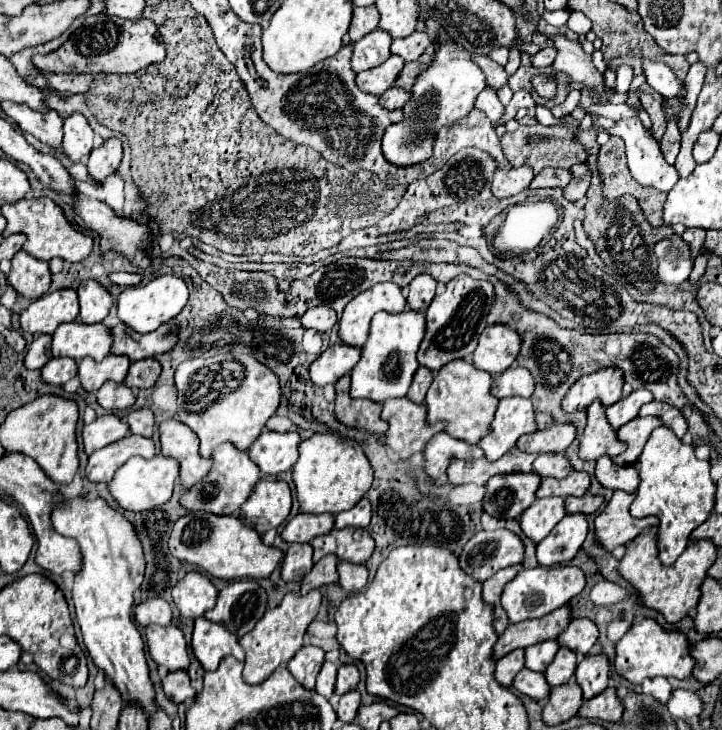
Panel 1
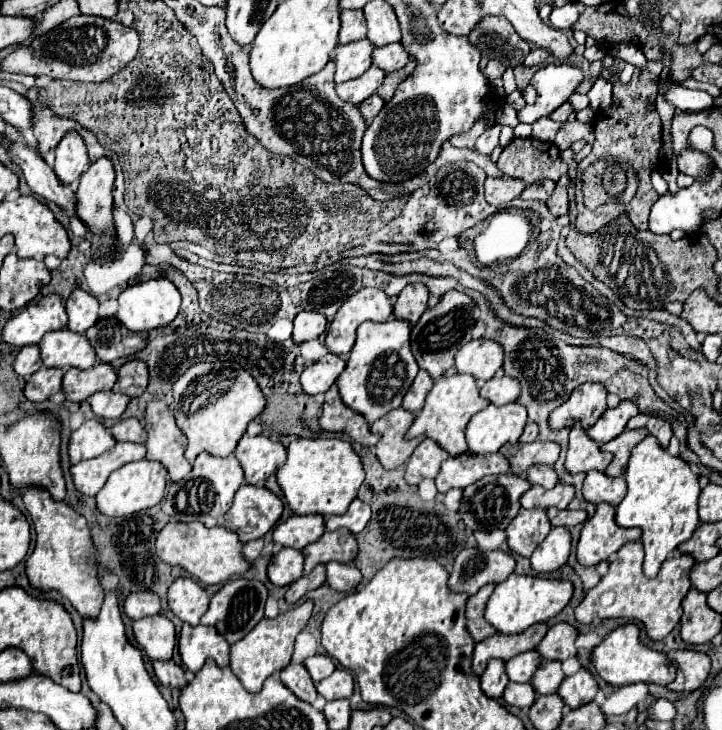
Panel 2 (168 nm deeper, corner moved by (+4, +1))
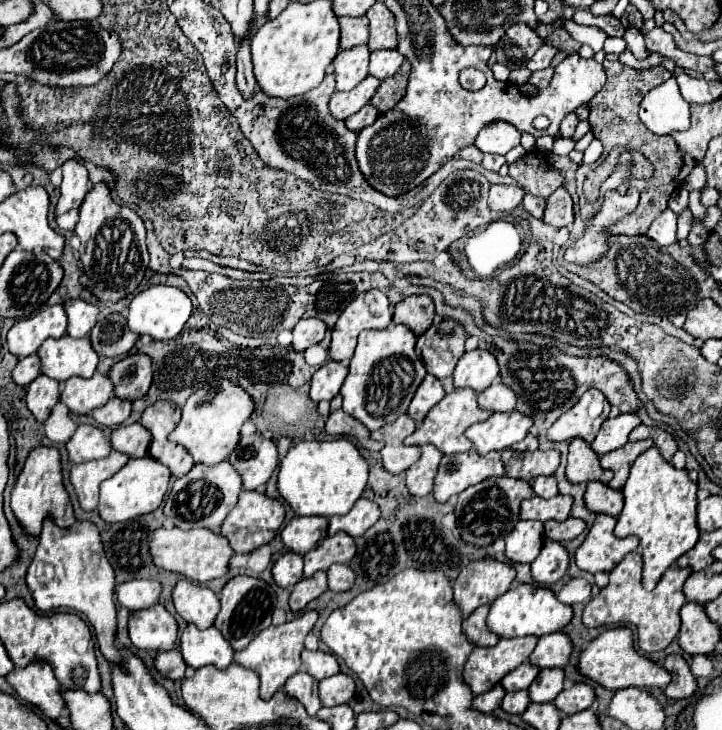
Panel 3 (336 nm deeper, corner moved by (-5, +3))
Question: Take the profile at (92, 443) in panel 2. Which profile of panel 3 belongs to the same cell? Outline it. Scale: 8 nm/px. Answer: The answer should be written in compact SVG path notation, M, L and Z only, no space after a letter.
M78 426L72 438L66 442L66 450L68 450L68 460L72 464L80 464L108 456L112 452L112 446L98 428Z

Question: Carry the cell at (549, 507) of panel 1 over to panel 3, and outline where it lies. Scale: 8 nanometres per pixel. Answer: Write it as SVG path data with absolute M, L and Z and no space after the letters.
M520 520L514 530L506 536L506 558L510 562L518 564L530 564L536 560L542 548L542 534L544 534L544 524L542 522L524 522Z

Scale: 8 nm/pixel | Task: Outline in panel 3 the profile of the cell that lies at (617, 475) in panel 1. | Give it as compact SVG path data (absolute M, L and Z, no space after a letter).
M588 482L584 504L594 514L618 516L624 504L624 496L620 494L620 490L612 490L602 482Z

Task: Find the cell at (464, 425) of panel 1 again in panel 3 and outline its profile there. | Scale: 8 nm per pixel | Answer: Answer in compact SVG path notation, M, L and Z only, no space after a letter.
M454 390L452 394L446 394L424 418L420 428L410 434L404 444L408 446L422 446L422 444L432 444L436 446L442 454L452 454L452 452L468 452L472 448L472 442L464 438L464 430L476 422L484 422L490 418L492 412L480 410L476 406L476 392L474 390Z

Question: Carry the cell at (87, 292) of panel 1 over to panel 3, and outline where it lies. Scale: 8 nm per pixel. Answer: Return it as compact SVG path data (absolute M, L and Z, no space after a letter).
M66 300L62 308L64 308L66 318L68 318L66 334L72 338L88 336L92 326L96 324L98 308L90 302L84 302L84 300Z

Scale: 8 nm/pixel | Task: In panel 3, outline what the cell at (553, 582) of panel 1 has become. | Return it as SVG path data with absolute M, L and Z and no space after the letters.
M514 584L506 594L496 598L488 614L488 630L500 638L514 636L544 636L562 630L572 620L572 608L562 604L556 594L542 586Z

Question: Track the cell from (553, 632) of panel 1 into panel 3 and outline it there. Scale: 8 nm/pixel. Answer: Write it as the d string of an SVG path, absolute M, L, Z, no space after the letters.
M500 638L500 642L492 648L474 648L472 654L468 656L468 662L464 664L464 674L462 674L464 684L468 684L472 690L472 696L492 690L508 672L524 664L532 654L536 642L538 638Z

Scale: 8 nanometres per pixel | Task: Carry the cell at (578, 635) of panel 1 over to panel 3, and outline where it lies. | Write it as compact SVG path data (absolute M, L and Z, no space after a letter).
M546 634L544 638L538 638L538 644L534 652L530 654L528 662L536 668L562 668L572 652L572 642L566 634Z

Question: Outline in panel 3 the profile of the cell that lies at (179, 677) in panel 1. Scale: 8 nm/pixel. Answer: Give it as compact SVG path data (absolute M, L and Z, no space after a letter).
M172 648L172 650L166 650L166 652L156 652L156 658L154 658L154 668L170 678L170 680L180 680L184 678L184 670L186 670L186 664L182 660L182 654L178 648Z

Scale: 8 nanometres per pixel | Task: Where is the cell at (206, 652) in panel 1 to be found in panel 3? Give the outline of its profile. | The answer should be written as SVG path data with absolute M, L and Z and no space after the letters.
M188 624L180 636L180 652L186 666L202 668L202 666L216 666L226 668L232 662L234 650L228 646L228 640L216 630L214 626L208 630L198 630L196 626Z

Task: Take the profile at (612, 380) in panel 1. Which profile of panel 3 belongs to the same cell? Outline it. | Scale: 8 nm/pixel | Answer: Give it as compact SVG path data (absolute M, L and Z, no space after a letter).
M588 390L568 412L564 412L548 430L550 442L582 438L592 444L602 422L608 418L610 406L600 390Z

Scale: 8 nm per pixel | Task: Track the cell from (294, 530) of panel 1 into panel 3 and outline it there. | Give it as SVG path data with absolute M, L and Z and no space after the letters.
M296 516L282 530L282 542L296 554L306 554L316 548L328 530L328 518L322 516Z

